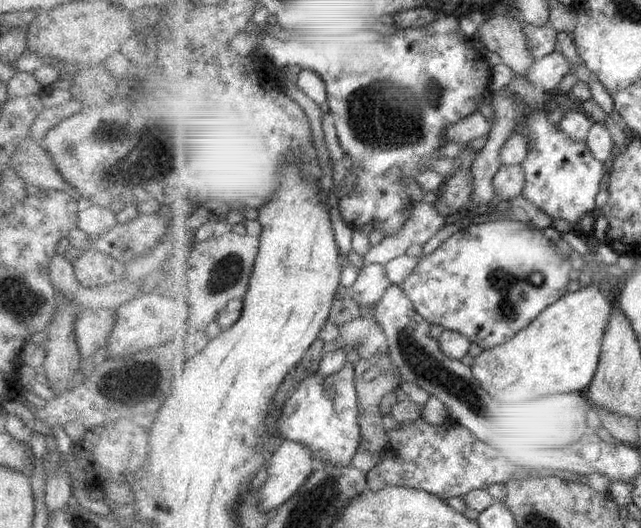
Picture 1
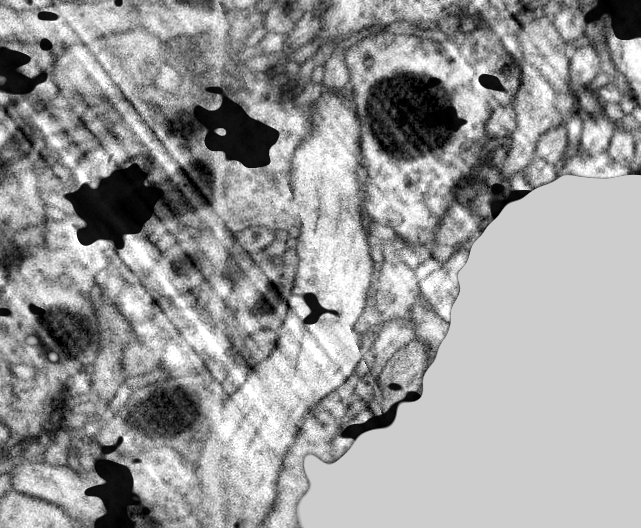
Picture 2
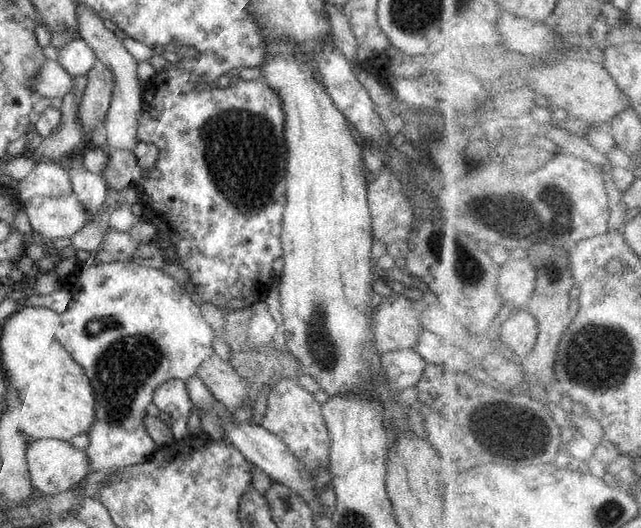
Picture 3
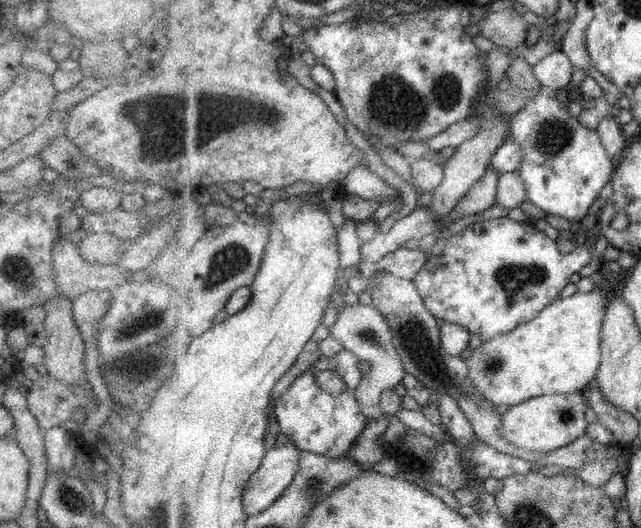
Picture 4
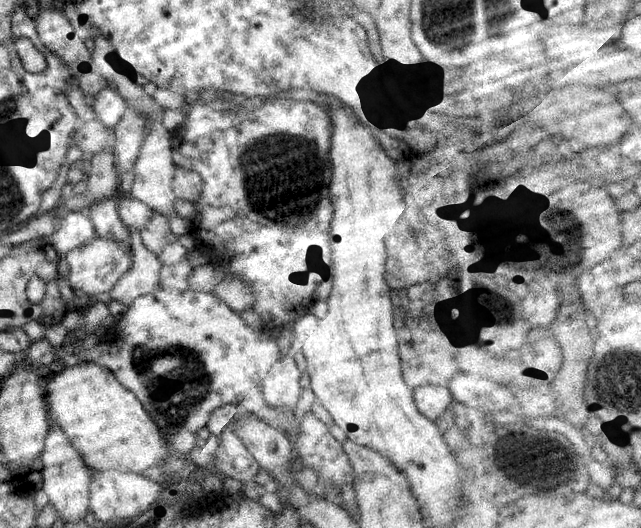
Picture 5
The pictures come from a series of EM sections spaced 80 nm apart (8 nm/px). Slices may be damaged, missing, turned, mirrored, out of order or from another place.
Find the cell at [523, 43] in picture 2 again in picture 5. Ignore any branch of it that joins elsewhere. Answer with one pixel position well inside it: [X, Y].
[126, 138]

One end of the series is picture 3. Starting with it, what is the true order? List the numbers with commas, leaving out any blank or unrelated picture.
3, 5, 2, 1, 4

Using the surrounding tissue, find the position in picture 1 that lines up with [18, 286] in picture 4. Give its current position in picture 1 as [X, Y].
[13, 306]

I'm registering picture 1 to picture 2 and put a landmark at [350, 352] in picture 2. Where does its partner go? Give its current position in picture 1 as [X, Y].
[311, 325]

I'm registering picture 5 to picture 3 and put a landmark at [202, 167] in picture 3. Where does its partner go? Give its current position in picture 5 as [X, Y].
[242, 193]

